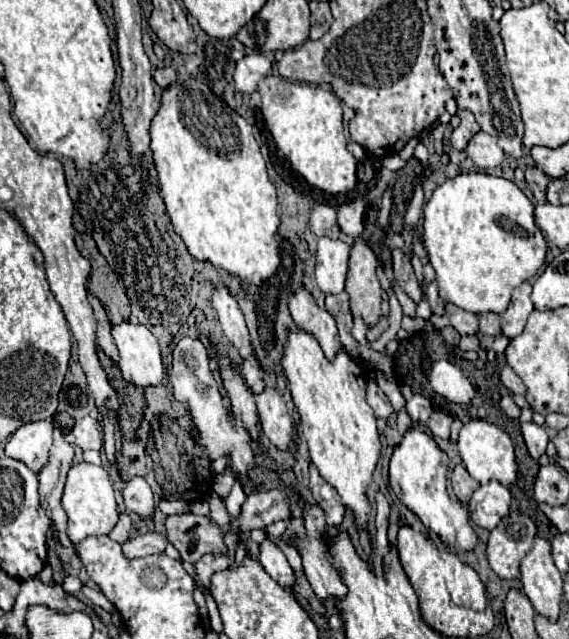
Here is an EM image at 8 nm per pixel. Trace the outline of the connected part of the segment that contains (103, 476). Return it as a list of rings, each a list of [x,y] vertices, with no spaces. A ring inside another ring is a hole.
[[[75,464],[71,466],[65,482],[65,492],[63,492],[63,508],[69,516],[67,520],[67,536],[73,544],[81,542],[87,536],[97,536],[97,534],[109,534],[111,528],[115,526],[119,514],[117,514],[117,502],[113,496],[113,486],[111,486],[111,476],[105,468],[95,466],[95,464]]]

